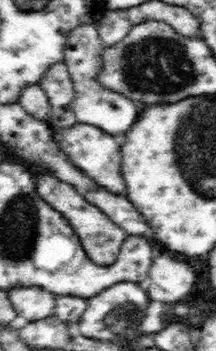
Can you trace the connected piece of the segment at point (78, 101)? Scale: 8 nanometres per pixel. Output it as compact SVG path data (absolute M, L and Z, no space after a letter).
M81 23L68 32L63 61L66 63L75 91L72 100L73 113L78 123L100 127L111 136L121 136L129 132L129 128L137 122L139 110L133 102L125 100L125 96L111 92L96 80L97 71L102 65L101 47L103 44L93 23Z

